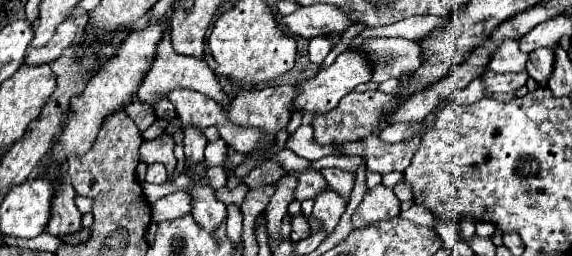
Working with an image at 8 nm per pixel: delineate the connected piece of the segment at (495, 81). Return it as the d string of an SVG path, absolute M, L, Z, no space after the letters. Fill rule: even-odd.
M485 72L483 74L483 84L487 94L507 94L515 92L527 82L527 72L521 74L497 74L497 72Z

